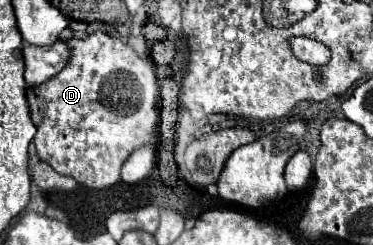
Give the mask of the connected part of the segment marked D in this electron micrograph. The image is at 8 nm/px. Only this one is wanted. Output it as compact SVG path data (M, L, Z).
M103 31L87 35L85 39L71 37L67 39L67 45L71 55L61 73L41 85L27 89L31 119L37 127L33 143L39 159L49 163L57 173L69 175L89 189L105 189L117 183L119 167L135 149L139 149L139 145L157 141L159 89L155 67L151 59L139 57L131 45Z

